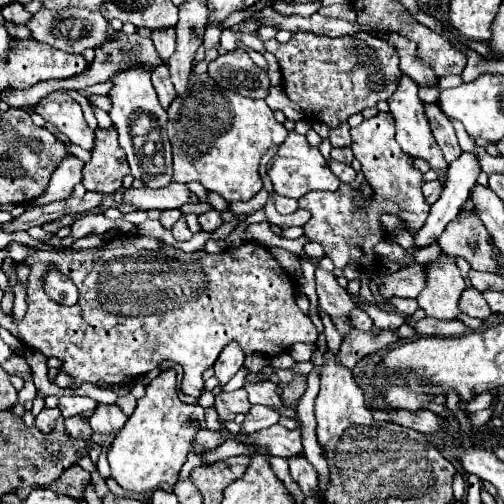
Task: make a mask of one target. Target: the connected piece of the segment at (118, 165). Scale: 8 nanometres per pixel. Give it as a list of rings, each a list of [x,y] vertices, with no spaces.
[[[114,128],[96,130],[96,146],[92,160],[84,166],[82,184],[86,190],[110,194],[122,188],[122,178],[130,174],[126,154],[118,146],[118,134]]]

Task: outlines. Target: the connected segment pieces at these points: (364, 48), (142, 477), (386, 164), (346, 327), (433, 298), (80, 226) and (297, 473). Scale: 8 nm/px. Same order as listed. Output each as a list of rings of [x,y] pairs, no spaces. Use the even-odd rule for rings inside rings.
[[[312,32],[292,34],[288,44],[270,40],[264,44],[280,64],[282,88],[286,96],[302,108],[304,118],[322,122],[328,128],[338,128],[356,112],[388,100],[402,76],[398,68],[396,50],[384,38],[368,32],[356,32],[340,38],[328,38]]]
[[[162,370],[148,386],[144,398],[138,400],[134,414],[128,418],[126,426],[116,434],[108,462],[112,468],[112,478],[126,490],[150,492],[160,484],[162,490],[172,490],[176,476],[186,462],[190,452],[190,442],[198,430],[206,428],[204,408],[200,404],[186,404],[178,398],[176,370]]]
[[[390,112],[366,118],[360,126],[350,130],[350,136],[352,152],[362,162],[362,172],[372,188],[372,194],[364,198],[360,190],[350,184],[342,184],[336,192],[304,194],[304,198],[298,200],[298,206],[312,214],[302,226],[304,236],[310,242],[318,242],[332,262],[344,262],[344,268],[352,262],[360,268],[372,268],[380,262],[374,246],[388,236],[380,218],[384,214],[396,216],[414,236],[416,230],[424,226],[430,204],[422,196],[424,174],[414,166],[414,158],[408,158],[408,154],[404,154],[394,140],[394,120]]]
[[[316,270],[316,292],[320,300],[320,308],[332,318],[336,330],[340,336],[352,332],[352,320],[350,312],[356,308],[350,294],[336,284],[336,278],[332,272]]]
[[[440,256],[438,262],[428,264],[426,288],[418,294],[418,304],[428,318],[454,320],[460,316],[460,296],[464,292],[464,278],[460,276],[454,258]]]
[[[92,210],[92,212],[84,212],[80,218],[74,220],[72,236],[82,238],[88,234],[102,234],[110,228],[116,228],[116,222],[108,220],[100,210]]]
[[[298,454],[298,456],[288,458],[288,464],[290,464],[290,474],[298,482],[300,490],[306,496],[316,496],[318,494],[318,478],[316,478],[316,470],[308,462],[308,458],[304,454]]]

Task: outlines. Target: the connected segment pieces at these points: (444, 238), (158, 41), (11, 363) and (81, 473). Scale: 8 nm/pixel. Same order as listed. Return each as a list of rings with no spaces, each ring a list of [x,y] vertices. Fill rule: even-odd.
[[[478,216],[456,218],[440,234],[438,246],[442,254],[466,258],[474,270],[498,272],[498,262],[490,256],[488,238],[488,230]]]
[[[166,28],[166,30],[154,30],[152,32],[152,42],[156,46],[158,56],[168,62],[168,58],[174,54],[176,50],[176,34],[174,28]]]
[[[12,354],[12,356],[4,362],[4,368],[6,368],[6,372],[8,372],[8,374],[22,376],[24,380],[28,380],[28,378],[32,376],[32,370],[30,370],[28,362],[26,362],[22,356],[18,356],[18,354]]]
[[[68,468],[68,470],[64,470],[64,474],[56,482],[52,482],[50,490],[56,494],[66,494],[66,496],[80,500],[80,498],[84,498],[88,482],[90,482],[90,474],[86,470]]]

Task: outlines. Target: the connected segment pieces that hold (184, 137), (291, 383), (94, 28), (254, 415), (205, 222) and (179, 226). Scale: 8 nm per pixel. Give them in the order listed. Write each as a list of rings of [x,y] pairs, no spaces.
[[[208,74],[202,76],[194,76],[190,78],[192,88],[178,96],[170,108],[168,108],[168,138],[172,144],[172,156],[174,156],[174,182],[200,182],[206,190],[220,194],[226,202],[248,202],[250,198],[254,198],[264,182],[260,176],[260,158],[268,152],[268,148],[278,146],[280,142],[284,142],[288,130],[284,128],[284,124],[280,124],[274,118],[274,112],[268,108],[268,104],[264,100],[252,100],[240,94],[232,94],[232,92],[220,92],[216,90],[216,84],[212,82],[212,78]]]
[[[276,370],[278,374],[278,390],[280,398],[284,398],[284,406],[296,408],[296,402],[306,392],[306,376],[294,374],[294,370]]]
[[[42,8],[28,22],[32,38],[44,44],[50,44],[58,50],[70,54],[82,54],[86,48],[98,48],[108,38],[108,22],[100,12],[90,12],[86,8],[68,8],[68,10],[46,10]]]
[[[256,404],[256,406],[252,406],[250,414],[246,416],[246,420],[242,424],[242,434],[258,432],[272,424],[278,424],[278,420],[280,420],[280,414],[276,414],[276,410],[268,410],[268,406],[264,406],[264,404]]]
[[[212,210],[212,212],[200,214],[198,222],[200,222],[200,226],[202,226],[204,232],[212,232],[212,230],[216,230],[222,224],[222,218],[220,218],[220,214],[216,210]]]
[[[184,216],[174,224],[174,228],[172,228],[172,234],[174,234],[174,238],[178,240],[178,242],[184,242],[184,240],[190,240],[192,238],[192,232],[190,232],[190,228],[186,226],[186,220],[184,220]]]

